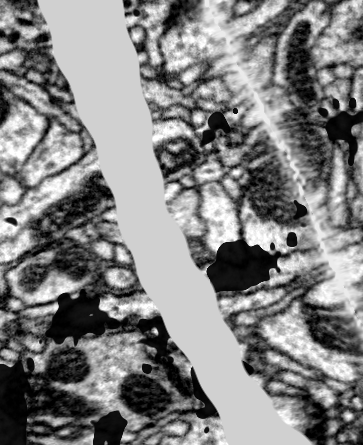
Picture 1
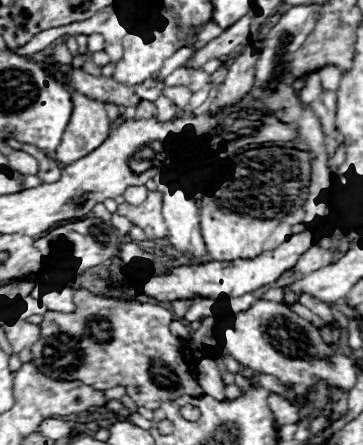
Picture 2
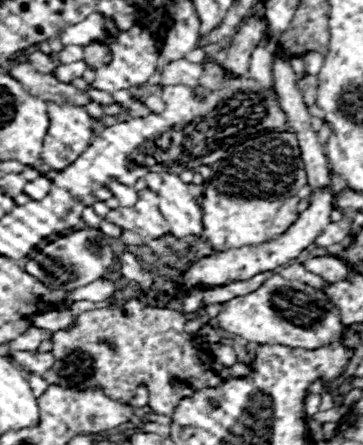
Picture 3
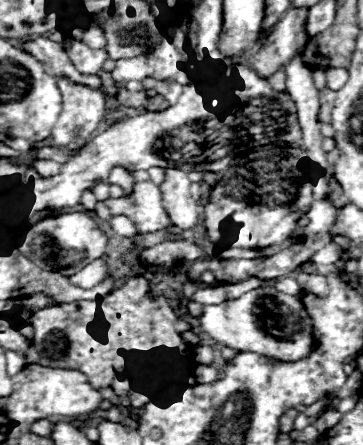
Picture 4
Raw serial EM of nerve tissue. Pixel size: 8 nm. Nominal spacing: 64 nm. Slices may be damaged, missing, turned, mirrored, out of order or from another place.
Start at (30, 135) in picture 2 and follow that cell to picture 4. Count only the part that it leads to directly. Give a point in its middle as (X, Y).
(13, 92)

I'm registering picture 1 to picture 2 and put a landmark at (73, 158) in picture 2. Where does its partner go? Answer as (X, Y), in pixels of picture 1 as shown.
(42, 177)

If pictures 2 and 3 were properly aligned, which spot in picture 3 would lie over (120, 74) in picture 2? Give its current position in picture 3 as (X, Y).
(103, 83)

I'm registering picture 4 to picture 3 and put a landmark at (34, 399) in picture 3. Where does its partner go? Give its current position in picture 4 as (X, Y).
(11, 377)

